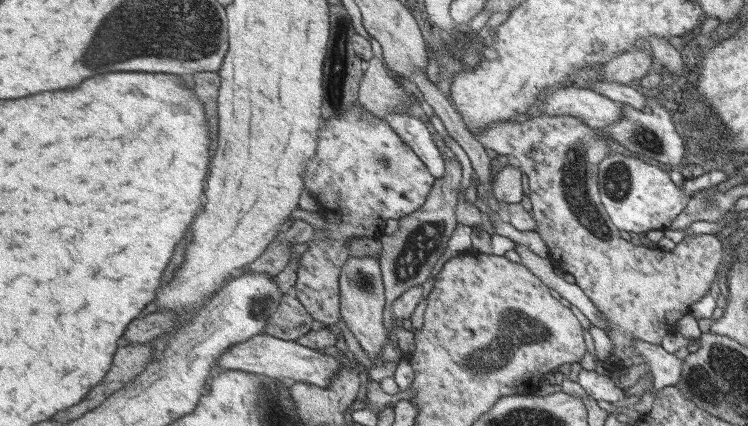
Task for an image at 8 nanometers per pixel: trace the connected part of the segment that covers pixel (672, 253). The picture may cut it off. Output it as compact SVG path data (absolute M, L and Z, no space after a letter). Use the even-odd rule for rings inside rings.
M547 114L538 115L529 118L523 122L516 122L515 120L499 121L498 123L491 123L489 127L485 127L485 131L479 131L475 133L474 139L481 144L485 149L490 148L494 150L498 155L511 154L519 161L520 172L527 177L527 186L529 186L529 195L531 203L531 213L532 219L536 222L536 228L534 231L540 236L541 240L545 242L552 265L555 269L560 269L561 271L567 272L575 279L575 284L585 293L585 296L603 313L603 317L606 319L605 332L613 344L613 348L610 352L611 355L615 355L615 360L617 360L616 367L620 366L620 363L624 358L639 355L637 352L633 351L633 346L631 346L631 339L639 339L643 342L648 342L651 344L659 345L659 336L663 336L665 332L671 332L673 324L685 313L690 314L689 305L691 303L699 300L699 298L705 295L707 288L709 288L709 282L715 278L715 268L719 264L719 258L721 258L721 244L719 240L715 238L712 234L691 234L685 235L683 239L675 244L673 249L668 251L663 251L660 249L651 249L643 247L642 245L633 246L630 242L625 242L624 239L619 238L619 232L615 228L612 221L609 220L608 214L605 212L599 198L597 191L597 163L602 161L607 154L607 144L605 144L605 136L603 134L595 134L595 130L589 130L589 126L585 125L584 122L577 119L576 117L571 117L570 115L553 115L547 116ZM665 314L669 320L673 320L673 324L665 324Z

